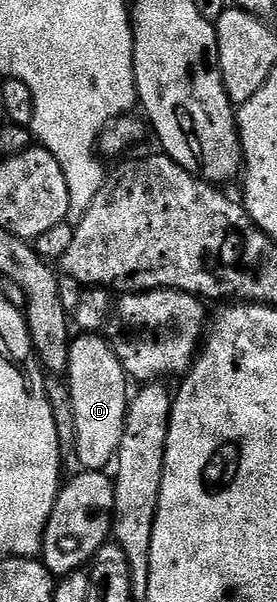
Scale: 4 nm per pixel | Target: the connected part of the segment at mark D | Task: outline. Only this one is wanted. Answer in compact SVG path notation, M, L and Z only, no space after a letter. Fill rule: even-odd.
M81 333L70 340L67 384L71 403L74 405L77 436L75 461L81 464L78 466L85 471L108 470L114 464L119 443L123 439L131 381L126 377L124 367L104 336Z

